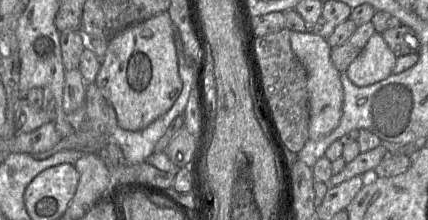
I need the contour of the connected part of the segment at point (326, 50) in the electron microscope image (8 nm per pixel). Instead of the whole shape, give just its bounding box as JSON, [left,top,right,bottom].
[290,31,344,140]

